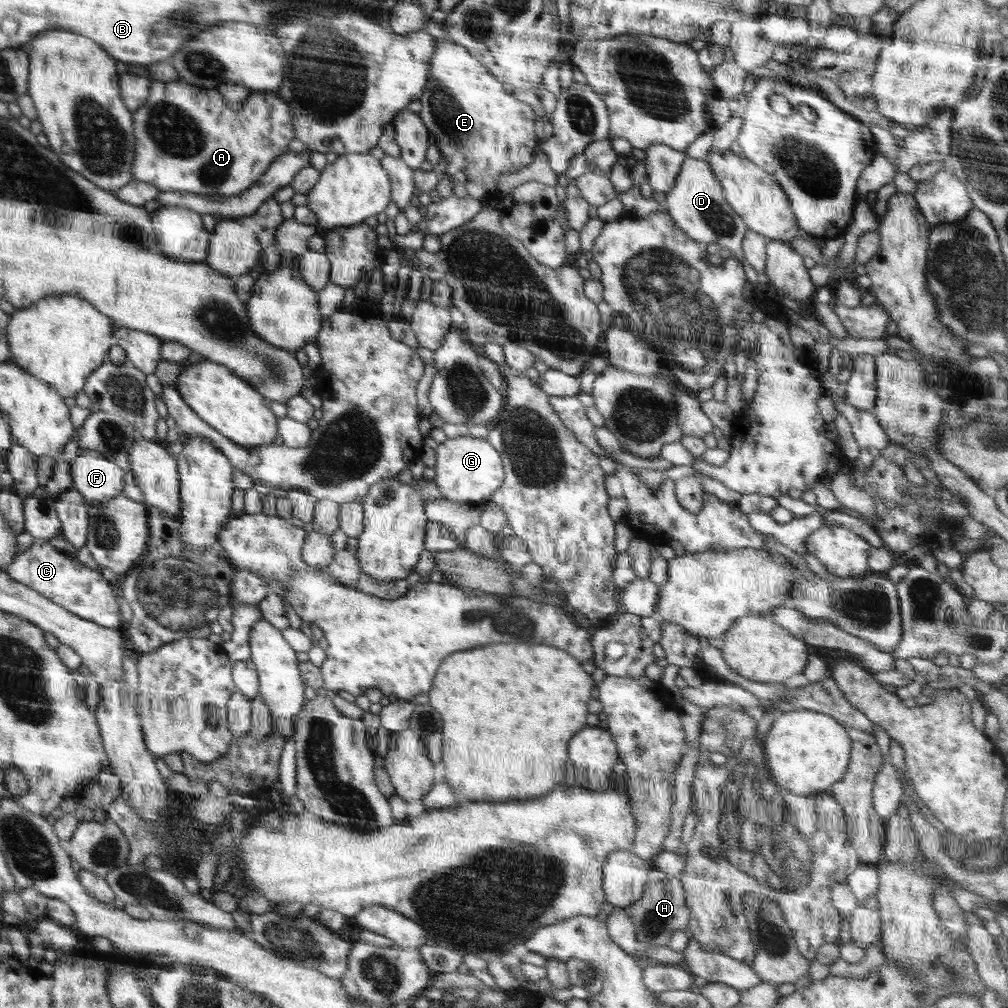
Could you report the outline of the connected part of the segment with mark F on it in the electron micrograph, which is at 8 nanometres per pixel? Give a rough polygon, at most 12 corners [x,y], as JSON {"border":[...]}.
{"border":[[93,450],[71,463],[87,504],[122,494],[126,471]]}

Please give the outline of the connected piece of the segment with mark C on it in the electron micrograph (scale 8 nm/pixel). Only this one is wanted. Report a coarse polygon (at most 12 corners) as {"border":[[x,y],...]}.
{"border":[[35,539],[5,571],[105,628],[120,624],[110,584]]}

